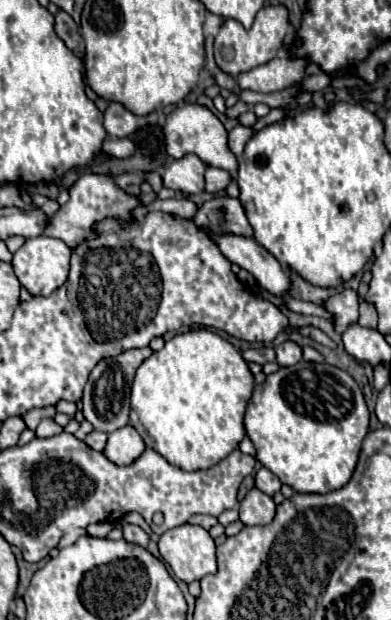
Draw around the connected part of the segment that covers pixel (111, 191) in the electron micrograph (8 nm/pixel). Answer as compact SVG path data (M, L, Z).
M86 174L82 176L72 188L70 188L70 200L60 208L60 212L56 212L50 218L50 224L46 226L46 236L54 236L64 240L70 248L78 246L78 242L82 238L94 238L94 230L90 228L94 222L110 216L110 218L118 218L122 222L132 220L130 218L130 210L138 206L138 200L134 196L128 196L124 190L114 186L114 180L110 176L98 176L98 174Z

